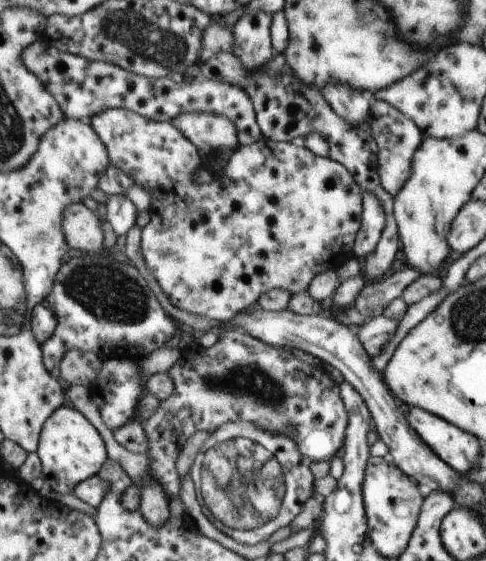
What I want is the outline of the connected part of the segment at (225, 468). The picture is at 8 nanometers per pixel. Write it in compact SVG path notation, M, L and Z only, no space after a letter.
M230 421L220 425L199 449L190 471L203 514L219 531L246 545L269 540L276 531L297 519L312 498L312 472L310 459L301 453L292 437L261 429L250 421Z

